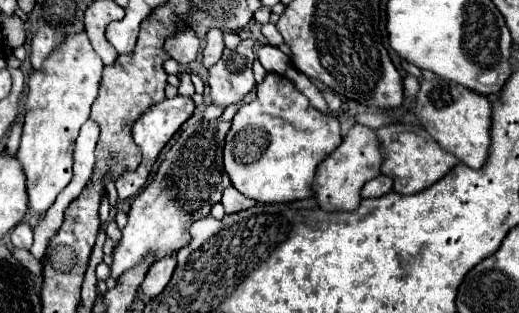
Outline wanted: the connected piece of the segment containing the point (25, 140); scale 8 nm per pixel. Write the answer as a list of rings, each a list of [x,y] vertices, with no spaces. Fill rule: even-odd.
[[[86,33],[70,35],[46,59],[40,71],[28,79],[26,117],[18,149],[18,163],[26,175],[28,209],[46,213],[56,195],[70,183],[72,177],[72,149],[80,127],[90,117],[90,107],[98,95],[104,63],[92,49]]]

